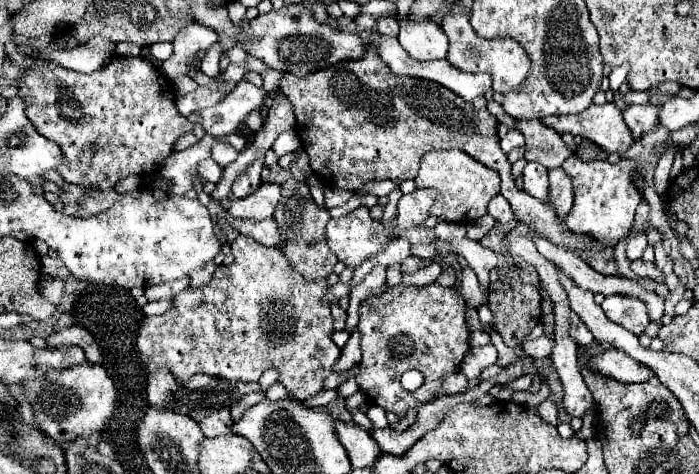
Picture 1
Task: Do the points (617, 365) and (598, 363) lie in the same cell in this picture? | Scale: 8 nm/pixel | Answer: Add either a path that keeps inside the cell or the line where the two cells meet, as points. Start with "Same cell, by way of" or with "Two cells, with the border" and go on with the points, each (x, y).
Same cell, by way of (608, 364)

